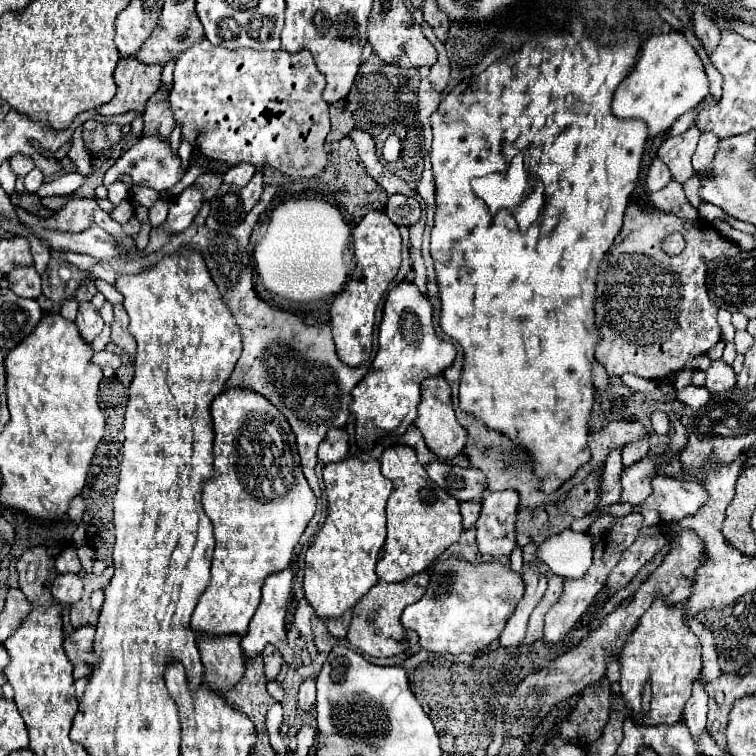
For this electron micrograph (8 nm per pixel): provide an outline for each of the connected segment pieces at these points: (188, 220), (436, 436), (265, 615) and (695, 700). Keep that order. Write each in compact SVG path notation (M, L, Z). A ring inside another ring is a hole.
M191 185L187 187L169 207L169 215L165 219L165 227L169 229L169 233L181 233L185 231L191 223L193 223L193 217L199 213L201 209L201 203L203 203L203 189L197 187L197 185Z
M443 375L429 377L421 383L421 403L417 409L419 409L419 415L415 425L423 433L425 443L435 453L435 457L441 461L451 461L453 457L457 457L463 445L467 443L467 429L463 429L455 417L455 411L451 407L451 387Z
M283 569L279 573L273 573L265 579L263 583L263 597L261 597L261 605L257 609L257 613L253 615L251 623L249 623L249 631L243 635L241 639L241 647L243 653L247 657L255 657L259 655L265 645L275 645L281 653L287 647L287 629L285 629L285 615L287 615L287 605L289 605L289 597L291 597L291 589L293 589L293 573L291 569Z
M697 679L693 683L693 695L683 709L683 721L689 727L689 731L693 733L693 737L699 737L705 731L705 723L707 723L709 695L707 695L705 687L707 687L707 683L703 679Z

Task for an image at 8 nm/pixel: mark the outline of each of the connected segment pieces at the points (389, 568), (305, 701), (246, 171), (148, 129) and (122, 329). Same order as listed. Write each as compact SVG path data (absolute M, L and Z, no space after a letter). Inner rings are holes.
M391 445L383 451L381 471L393 483L387 501L387 541L377 561L377 577L387 583L403 581L425 571L463 531L459 501L447 491L439 489L417 461L415 449L409 445Z
M309 677L299 687L299 707L303 711L309 711L315 703L315 677Z
M241 163L241 165L235 165L231 167L227 173L225 173L225 183L233 183L233 185L239 185L239 187L245 187L249 183L249 179L253 177L257 169L249 163Z
M161 85L161 89L147 101L147 107L143 111L143 121L145 129L143 135L161 135L163 139L169 137L169 133L175 127L175 117L171 113L171 103L169 103L169 89Z
M119 303L115 305L115 319L111 323L111 343L119 345L121 349L125 349L125 353L135 359L135 339L129 335L127 331L127 323L129 323L129 317L125 313L125 307Z

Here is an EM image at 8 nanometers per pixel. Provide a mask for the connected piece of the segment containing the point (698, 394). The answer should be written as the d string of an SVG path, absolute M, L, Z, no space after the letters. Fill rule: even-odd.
M689 385L689 387L683 387L683 389L675 391L675 401L679 401L679 403L691 407L693 411L697 411L699 407L703 407L707 403L709 395L711 393L705 387L693 387L693 385Z

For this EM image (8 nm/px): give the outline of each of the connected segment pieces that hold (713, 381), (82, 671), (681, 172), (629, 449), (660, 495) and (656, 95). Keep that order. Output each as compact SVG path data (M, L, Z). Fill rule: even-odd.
M715 359L711 361L711 367L707 371L707 381L705 381L705 387L711 391L711 393L723 393L723 391L729 391L733 385L735 385L735 371L729 363L725 363L723 359Z
M83 625L81 629L75 629L73 635L65 637L63 647L75 667L73 669L75 679L91 675L91 669L97 661L95 651L93 651L93 643L95 643L95 627L93 625Z
M691 125L685 133L665 139L657 151L657 157L669 167L671 177L677 183L685 183L695 173L691 167L691 155L697 149L699 135L701 131L695 125Z
M639 437L637 441L631 441L623 447L623 467L629 467L633 463L637 463L639 459L643 459L649 451L649 437Z
M657 473L651 479L651 487L653 493L639 507L643 525L679 521L697 513L697 509L707 501L705 489L693 479L673 479Z
M681 31L651 35L637 59L633 71L621 81L613 97L613 113L621 119L641 119L649 127L649 135L667 131L679 115L695 107L709 95L709 79L705 65L695 47Z

